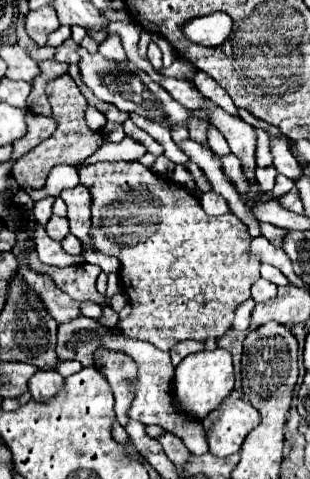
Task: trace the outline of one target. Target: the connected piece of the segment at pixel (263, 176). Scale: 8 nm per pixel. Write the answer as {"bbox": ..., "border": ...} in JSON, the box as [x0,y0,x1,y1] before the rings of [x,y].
{"bbox":[256,167,278,193],"border":[[[258,167],[256,169],[256,179],[258,179],[260,189],[266,191],[266,193],[270,193],[272,187],[274,187],[274,183],[276,183],[276,175],[278,175],[278,171],[274,167],[264,167],[264,169]]]}

